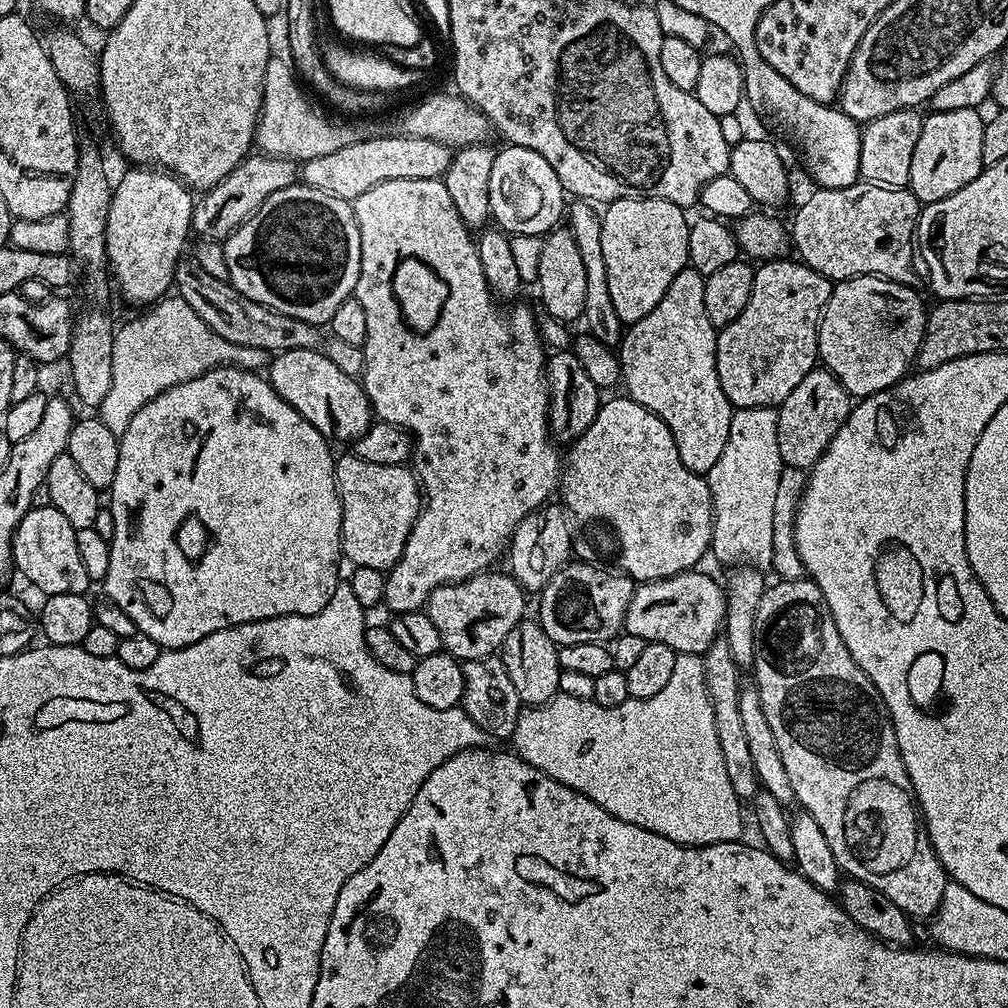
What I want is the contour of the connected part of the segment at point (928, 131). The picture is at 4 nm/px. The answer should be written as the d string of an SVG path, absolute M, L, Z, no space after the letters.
M967 108L966 110L932 112L923 117L922 134L918 134L918 146L914 146L914 158L910 161L910 182L908 183L908 187L921 205L945 200L950 194L962 190L962 186L974 182L974 178L978 178L980 171L986 167L982 158L986 120L985 117L980 117L980 114L975 108Z

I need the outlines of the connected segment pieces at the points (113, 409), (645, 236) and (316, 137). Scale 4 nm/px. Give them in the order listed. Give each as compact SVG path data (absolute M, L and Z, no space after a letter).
M165 295L145 312L145 316L116 328L110 390L98 409L99 420L118 437L146 402L158 398L170 386L190 382L190 378L198 378L212 368L231 366L259 373L270 363L270 353L265 349L235 345L216 334L180 295Z
M614 200L603 209L600 217L602 226L602 258L606 262L606 282L610 286L610 298L621 325L627 326L646 318L662 294L670 290L670 282L688 264L688 230L690 220L685 209L665 200Z
M273 54L266 62L264 97L254 137L255 147L263 155L303 162L322 158L322 154L334 154L334 150L342 150L342 146L350 146L365 139L366 131L364 132L363 126L360 125L363 123L349 122L325 111L310 95L296 69L281 56Z

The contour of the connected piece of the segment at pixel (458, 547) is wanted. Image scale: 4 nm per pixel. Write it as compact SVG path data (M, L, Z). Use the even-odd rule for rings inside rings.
M414 178L413 180L391 180L390 182L378 182L378 186L370 186L370 190L366 190L366 194L362 194L354 201L354 211L356 213L356 221L358 222L358 234L360 235L360 273L358 274L358 282L354 298L358 302L362 302L362 310L366 314L366 342L363 346L364 352L364 371L362 373L362 383L364 385L364 393L367 394L369 402L372 403L372 410L377 421L393 424L404 429L414 441L414 447L410 457L411 467L414 469L421 485L423 504L420 516L414 522L412 533L408 536L408 541L404 543L402 550L402 558L396 565L390 569L385 575L386 590L384 591L385 609L389 608L389 613L398 612L419 612L427 605L430 594L434 590L438 590L438 586L443 584L456 584L460 580L468 580L478 573L491 569L492 564L500 556L500 548L507 549L509 547L512 531L520 525L522 518L526 518L530 513L536 511L537 508L547 505L548 500L557 491L558 485L562 479L562 452L559 452L557 441L553 440L550 435L550 385L546 379L546 351L544 352L544 344L540 341L540 332L536 329L536 316L524 304L516 304L512 308L512 313L508 317L504 317L500 313L497 297L486 282L486 274L482 270L482 262L478 258L478 250L476 249L476 240L473 233L462 222L462 218L458 218L458 210L454 207L454 202L450 198L450 190L446 190L443 179L431 180L430 178Z

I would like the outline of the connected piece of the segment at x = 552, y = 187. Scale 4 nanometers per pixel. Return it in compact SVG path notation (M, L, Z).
M508 144L497 151L490 170L490 210L495 227L512 236L543 238L565 219L564 200L566 193L562 182L558 182L558 174L554 174L550 162L546 162L542 154L517 144Z

